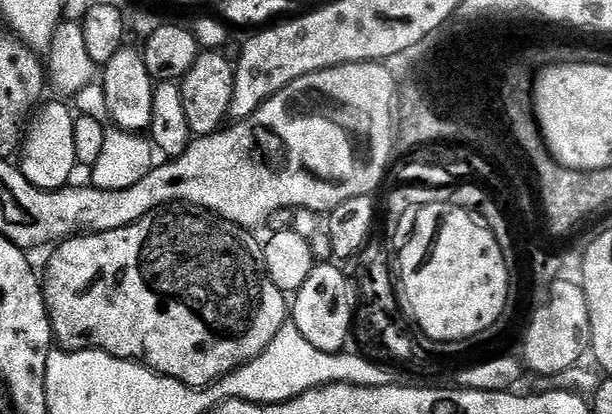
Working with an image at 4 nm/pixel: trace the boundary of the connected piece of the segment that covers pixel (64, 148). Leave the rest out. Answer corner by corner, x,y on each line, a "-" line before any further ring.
54,99
48,104
41,104
33,114
25,140
20,151
20,168
23,175
36,188
43,191
56,191
71,182
71,175
77,168
76,154
74,153
75,114
65,102

